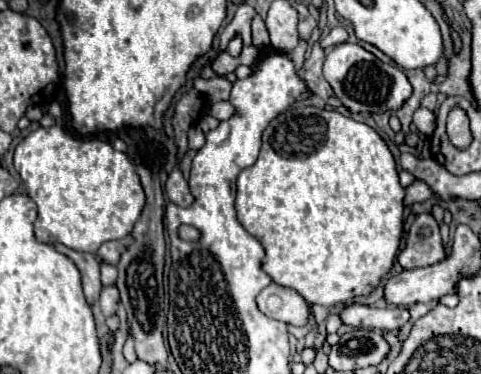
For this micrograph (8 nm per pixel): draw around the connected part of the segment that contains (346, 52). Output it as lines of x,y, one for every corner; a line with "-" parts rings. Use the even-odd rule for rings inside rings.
340,43
326,55
324,77
334,89
336,97
342,101
342,105
348,107
352,113
390,113
400,109
412,93
412,87
402,69
382,63
378,57
352,43

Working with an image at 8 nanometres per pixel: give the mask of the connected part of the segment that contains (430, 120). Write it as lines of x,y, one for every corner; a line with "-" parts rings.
420,107
416,113
414,113
414,125
418,127
418,131
430,135
434,131
434,123
436,123
436,117
430,109
426,107

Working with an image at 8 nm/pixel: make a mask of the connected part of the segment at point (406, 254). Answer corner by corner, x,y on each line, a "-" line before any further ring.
430,213
418,215
408,231
408,241
398,255
398,263
404,269
414,269
414,267
434,265
444,257
446,255
436,219

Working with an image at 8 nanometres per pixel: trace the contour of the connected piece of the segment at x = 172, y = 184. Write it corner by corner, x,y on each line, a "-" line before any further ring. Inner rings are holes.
178,169
168,177
166,193
168,193
170,201
176,203
176,205
180,205
180,207
190,207
194,203
194,197
190,193
188,181
182,177
182,173

